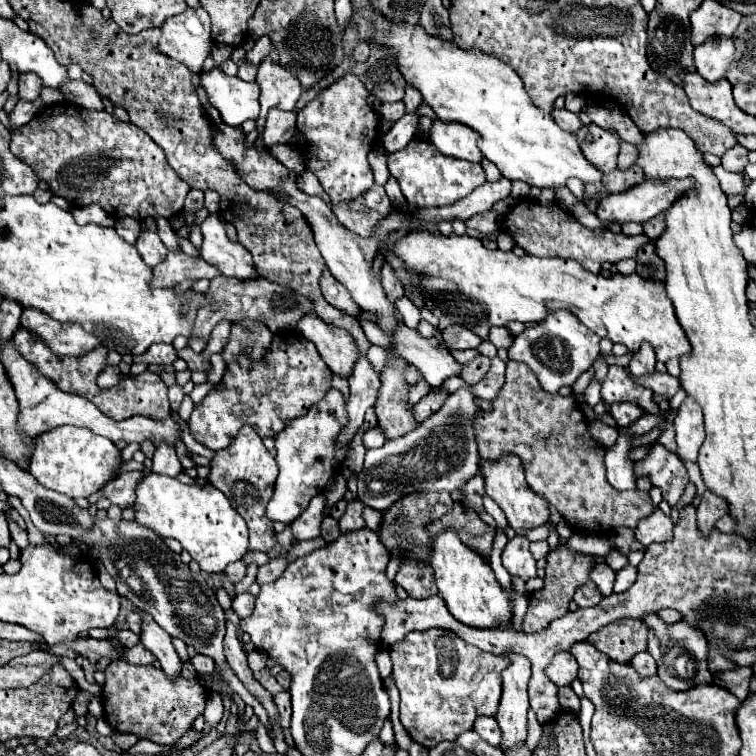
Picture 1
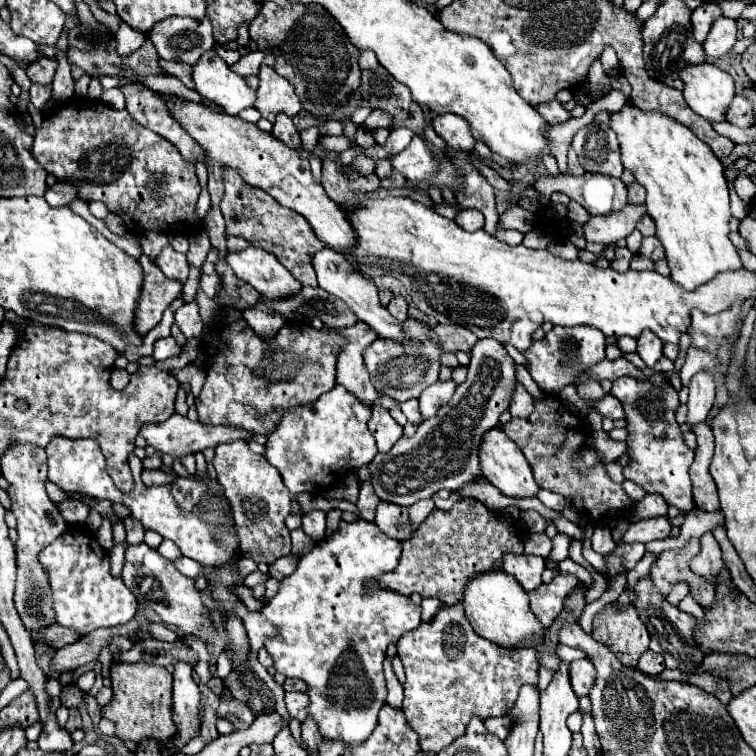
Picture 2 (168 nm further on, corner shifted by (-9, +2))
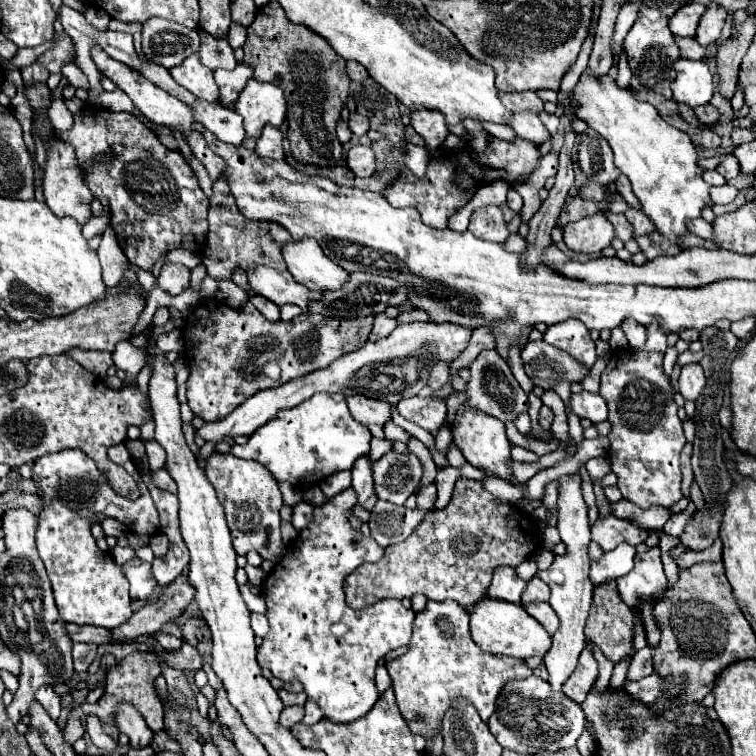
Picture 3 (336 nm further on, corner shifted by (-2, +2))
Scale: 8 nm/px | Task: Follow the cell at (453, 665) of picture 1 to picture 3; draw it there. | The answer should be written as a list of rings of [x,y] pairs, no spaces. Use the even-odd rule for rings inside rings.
[[[428,600],[426,608],[414,618],[410,650],[404,656],[386,662],[386,668],[402,716],[408,720],[410,730],[422,734],[426,740],[442,728],[442,716],[450,708],[454,696],[466,696],[478,708],[482,720],[488,720],[502,686],[508,680],[528,678],[532,674],[518,658],[482,652],[474,640],[470,640],[468,612],[454,600]]]

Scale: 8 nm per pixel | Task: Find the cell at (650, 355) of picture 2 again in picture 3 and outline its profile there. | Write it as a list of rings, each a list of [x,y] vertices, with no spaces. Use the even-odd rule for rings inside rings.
[[[627,317],[620,328],[624,330],[624,334],[628,338],[628,344],[632,348],[642,348],[642,344],[646,340],[646,328],[642,328],[642,324],[631,317]]]

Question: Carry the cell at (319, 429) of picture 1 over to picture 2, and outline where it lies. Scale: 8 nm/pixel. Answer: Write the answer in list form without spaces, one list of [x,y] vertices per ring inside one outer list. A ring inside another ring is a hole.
[[[335,384],[335,388],[325,392],[317,402],[291,410],[281,418],[277,432],[269,434],[267,438],[265,458],[279,470],[285,486],[289,488],[293,506],[291,514],[301,512],[299,502],[295,500],[297,494],[313,494],[317,487],[323,489],[324,486],[331,486],[331,482],[338,483],[343,478],[343,472],[349,473],[351,468],[358,469],[373,460],[377,446],[367,428],[369,416],[371,410],[363,402]],[[322,477],[326,485],[322,485]]]

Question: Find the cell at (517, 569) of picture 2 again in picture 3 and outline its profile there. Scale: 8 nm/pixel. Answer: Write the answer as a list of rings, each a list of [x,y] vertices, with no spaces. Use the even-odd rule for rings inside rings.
[[[502,566],[494,572],[492,584],[490,584],[486,596],[506,600],[512,604],[520,604],[520,596],[524,594],[524,590],[526,590],[526,582],[516,576],[514,568]]]

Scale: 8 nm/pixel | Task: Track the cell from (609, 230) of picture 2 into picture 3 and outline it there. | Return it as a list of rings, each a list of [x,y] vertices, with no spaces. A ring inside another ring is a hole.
[[[594,214],[578,222],[570,222],[564,226],[562,232],[566,246],[572,252],[582,252],[582,254],[596,254],[604,250],[614,238],[614,228],[602,214]]]

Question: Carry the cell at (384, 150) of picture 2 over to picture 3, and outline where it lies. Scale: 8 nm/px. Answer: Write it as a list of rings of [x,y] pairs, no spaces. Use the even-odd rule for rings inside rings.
[[[352,146],[348,150],[346,166],[354,176],[360,176],[360,178],[372,176],[376,170],[374,162],[376,160],[374,160],[374,152],[370,150],[370,146]]]

